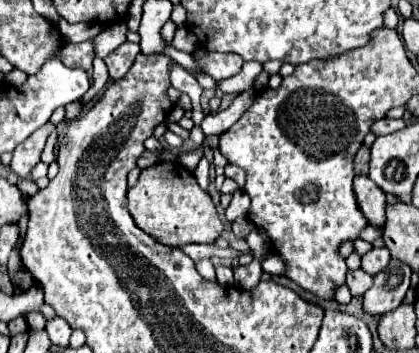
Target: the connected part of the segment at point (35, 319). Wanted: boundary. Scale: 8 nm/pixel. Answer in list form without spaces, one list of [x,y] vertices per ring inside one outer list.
[[[38,310],[26,312],[26,322],[28,322],[28,332],[34,334],[46,326],[46,318]]]

